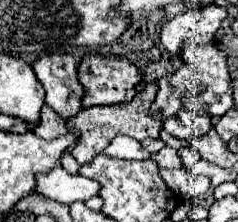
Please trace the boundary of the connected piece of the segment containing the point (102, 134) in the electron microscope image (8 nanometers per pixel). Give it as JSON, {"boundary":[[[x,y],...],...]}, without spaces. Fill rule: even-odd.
{"boundary":[[[147,84],[145,90],[141,90],[131,102],[127,104],[115,104],[115,106],[89,106],[89,108],[83,108],[75,118],[69,120],[69,128],[71,130],[77,130],[81,134],[77,146],[71,150],[71,154],[75,156],[75,160],[79,164],[85,164],[85,162],[91,162],[91,158],[95,158],[97,154],[101,154],[109,142],[117,136],[117,134],[125,134],[125,136],[131,136],[139,142],[147,140],[147,138],[159,138],[159,130],[161,130],[161,124],[163,120],[159,116],[149,116],[149,106],[153,104],[155,100],[155,94],[157,94],[157,84]]]}

